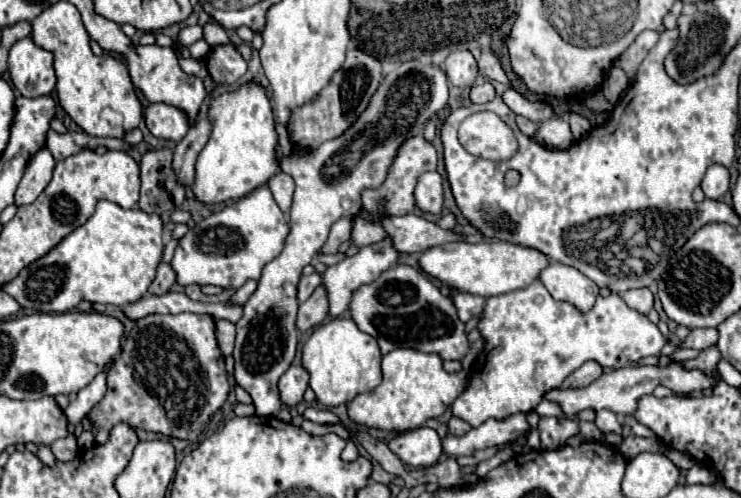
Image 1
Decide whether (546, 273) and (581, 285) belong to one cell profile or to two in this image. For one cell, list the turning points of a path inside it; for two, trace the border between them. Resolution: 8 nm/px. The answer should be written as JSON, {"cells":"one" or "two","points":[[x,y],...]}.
{"cells":"one","points":[[564,276]]}

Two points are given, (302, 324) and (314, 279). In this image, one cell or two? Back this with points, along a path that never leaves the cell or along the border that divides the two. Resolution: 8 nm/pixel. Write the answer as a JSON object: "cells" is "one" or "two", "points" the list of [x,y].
{"cells":"two","points":[[300,303],[308,300],[309,296],[315,291],[315,288],[322,283]]}

